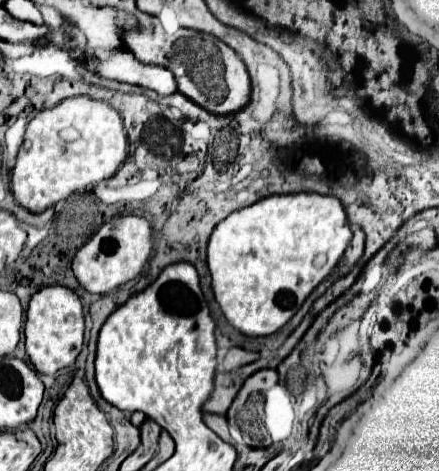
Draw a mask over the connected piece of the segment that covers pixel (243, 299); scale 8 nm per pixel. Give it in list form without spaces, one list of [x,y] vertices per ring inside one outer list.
[[[319,193],[271,195],[231,213],[215,227],[207,247],[211,289],[225,319],[247,337],[265,337],[279,331],[303,305],[307,295],[331,273],[351,241],[351,229],[339,199]]]

